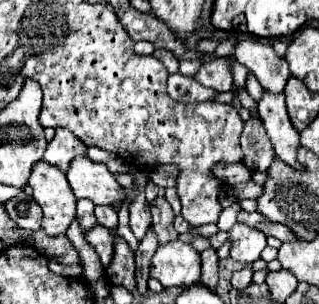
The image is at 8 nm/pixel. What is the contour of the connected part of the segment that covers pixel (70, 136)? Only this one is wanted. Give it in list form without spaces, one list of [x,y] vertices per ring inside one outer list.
[[[56,127],[56,135],[48,143],[44,151],[44,159],[50,165],[56,165],[58,169],[66,171],[70,159],[80,153],[86,153],[86,145],[80,143],[80,139],[72,131],[66,131],[64,127]]]

